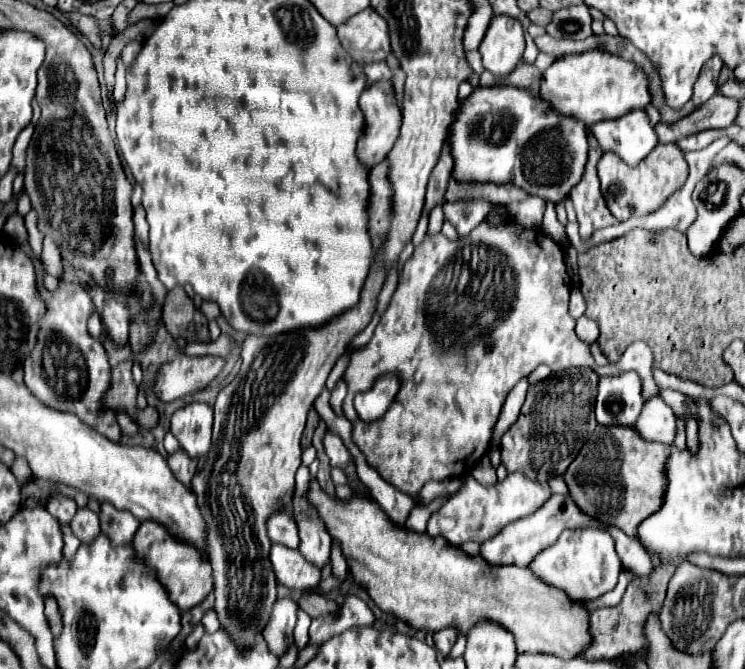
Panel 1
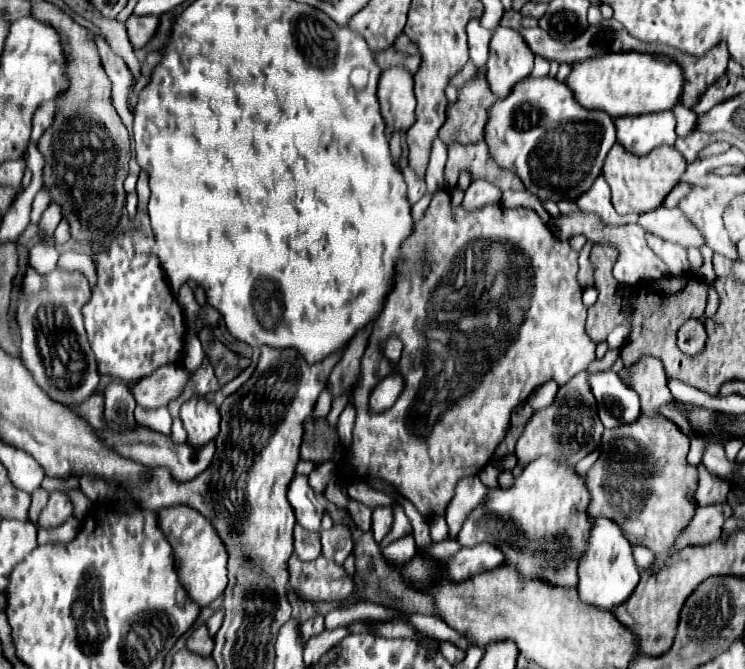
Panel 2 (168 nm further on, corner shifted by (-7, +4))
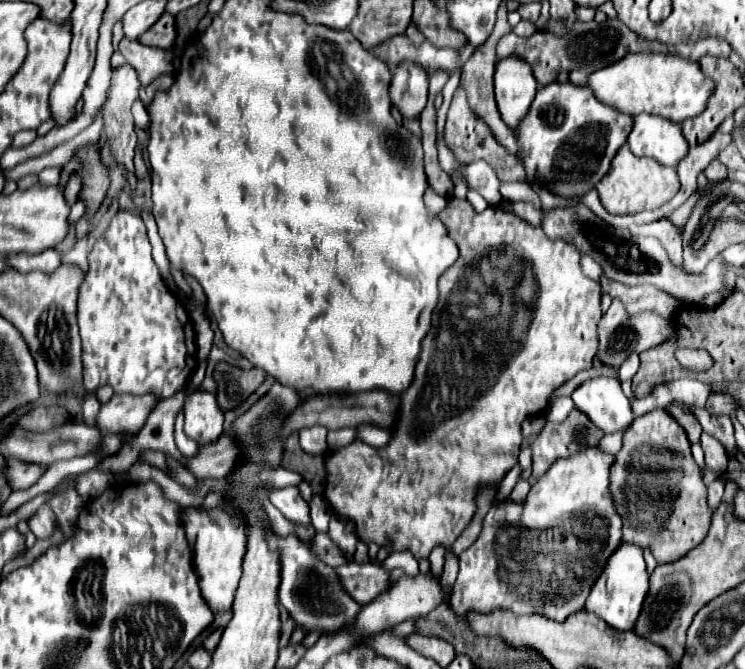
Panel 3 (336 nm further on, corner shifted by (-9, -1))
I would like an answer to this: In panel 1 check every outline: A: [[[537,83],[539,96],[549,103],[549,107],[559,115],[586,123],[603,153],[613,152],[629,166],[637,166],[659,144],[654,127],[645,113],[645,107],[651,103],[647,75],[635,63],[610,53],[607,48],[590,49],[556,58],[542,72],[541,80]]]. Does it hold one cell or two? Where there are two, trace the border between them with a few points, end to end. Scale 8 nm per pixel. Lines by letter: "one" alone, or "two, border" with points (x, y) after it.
A: two, border (644, 109), (631, 109), (622, 115), (597, 121), (589, 128)

